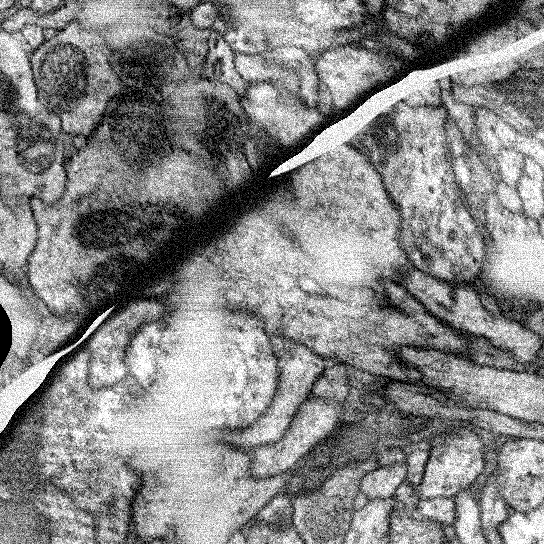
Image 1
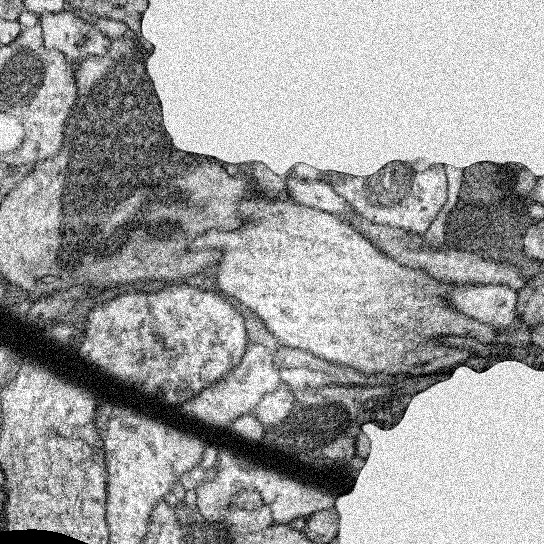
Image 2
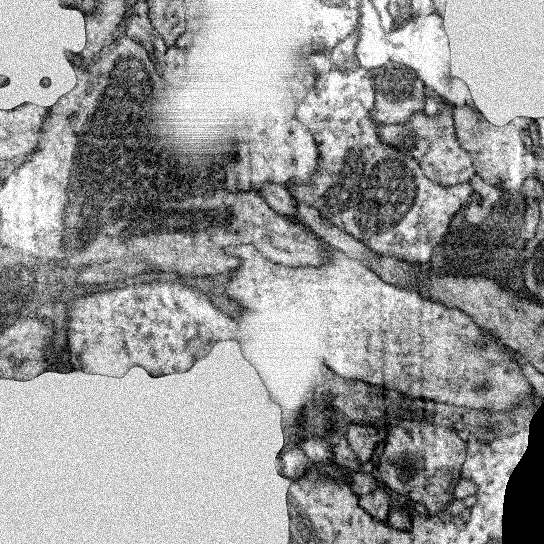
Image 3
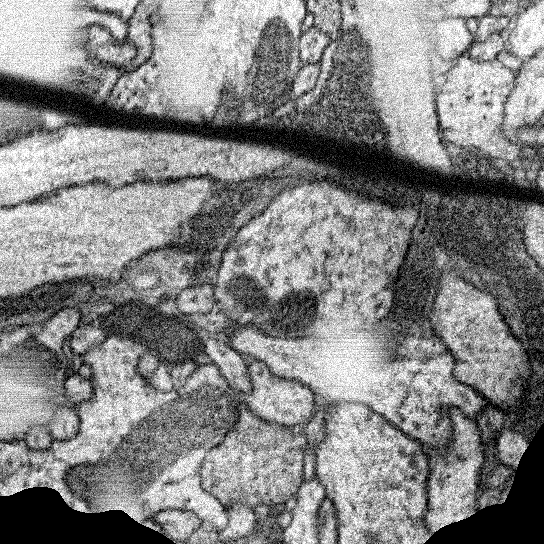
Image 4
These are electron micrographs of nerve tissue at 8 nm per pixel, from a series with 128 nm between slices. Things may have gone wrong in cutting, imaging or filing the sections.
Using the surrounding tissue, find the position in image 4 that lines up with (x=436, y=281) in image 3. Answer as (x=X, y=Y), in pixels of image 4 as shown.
(x=38, y=169)

